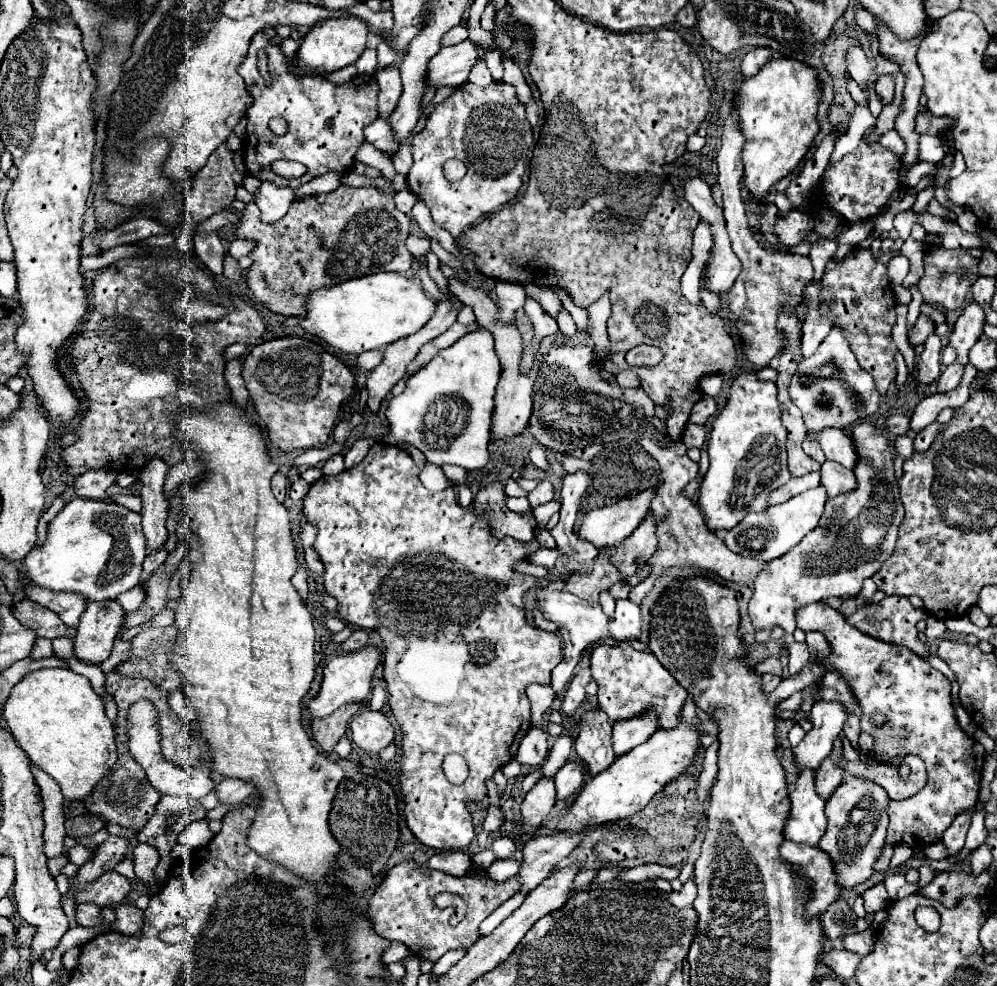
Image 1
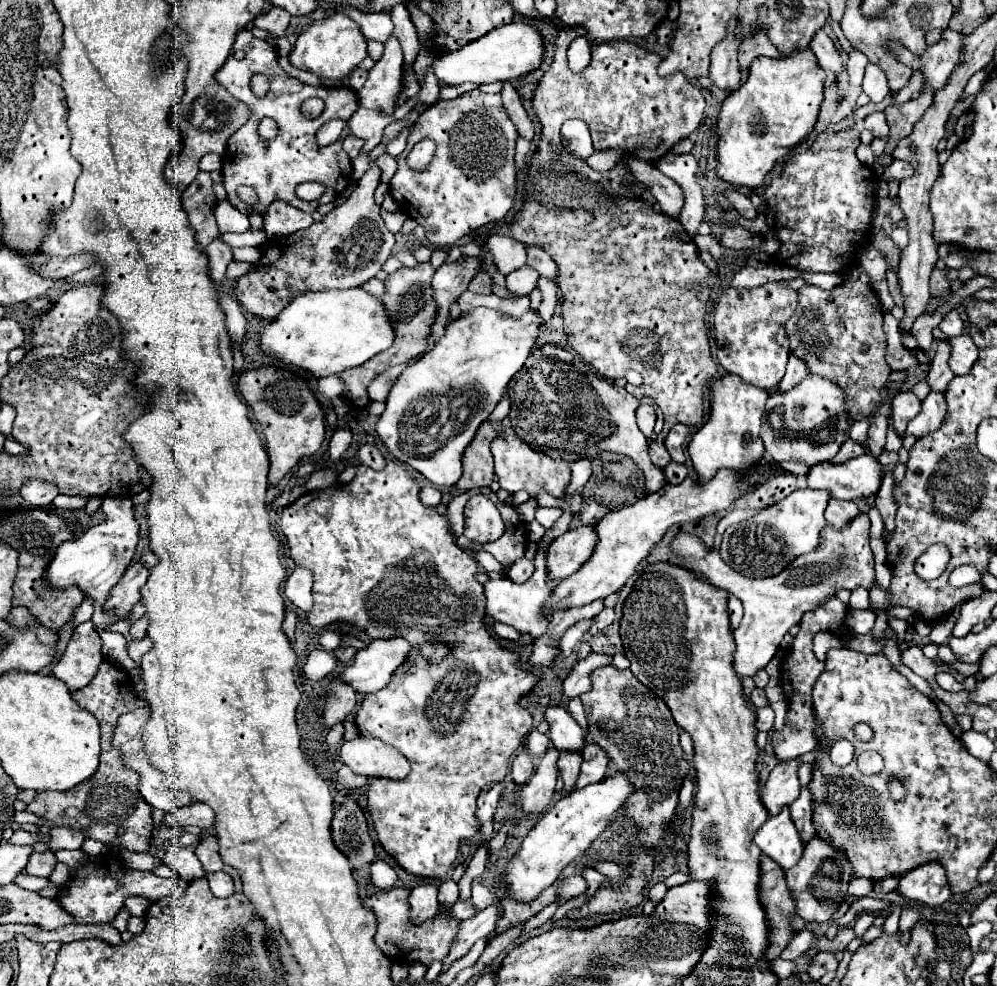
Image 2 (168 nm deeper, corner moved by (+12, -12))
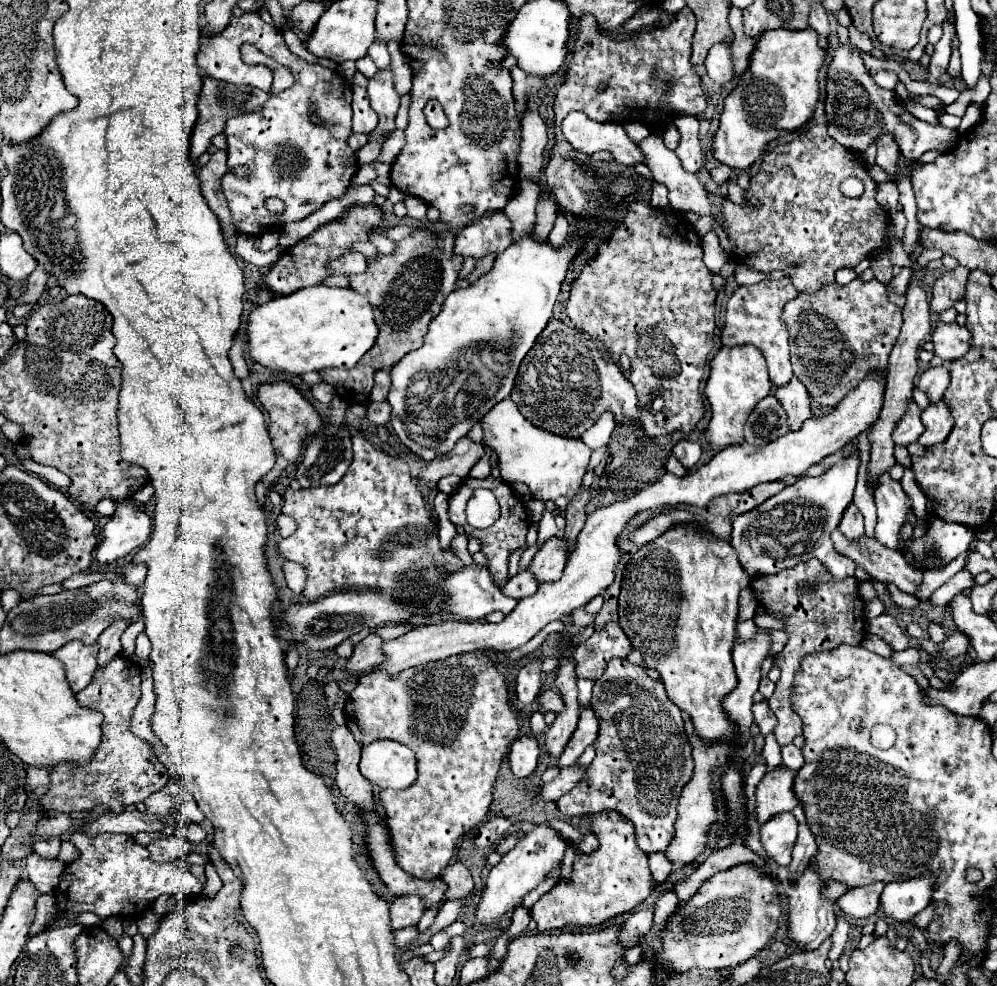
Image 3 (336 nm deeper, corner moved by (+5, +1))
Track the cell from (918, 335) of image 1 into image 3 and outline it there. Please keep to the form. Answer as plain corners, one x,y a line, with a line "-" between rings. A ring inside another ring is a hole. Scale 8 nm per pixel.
957,266
955,270
945,272
945,274
933,284
931,314
941,314
943,310
953,308
955,302
963,300
967,278
969,278
969,270
967,270
967,268
961,268
961,266

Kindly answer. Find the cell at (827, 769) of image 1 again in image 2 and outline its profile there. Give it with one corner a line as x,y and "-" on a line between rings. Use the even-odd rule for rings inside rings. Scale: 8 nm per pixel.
804,787
800,797
790,805
790,813
792,813
792,821
796,825
796,829
800,829
800,837
804,837
804,845
808,845
808,841
812,837
816,837
814,825
812,825
812,797
810,791

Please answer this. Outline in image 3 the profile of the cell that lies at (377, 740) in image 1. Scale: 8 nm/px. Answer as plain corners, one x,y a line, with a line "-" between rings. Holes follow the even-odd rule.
375,740
361,752
359,770
377,788
407,788
417,776
415,752
397,740

